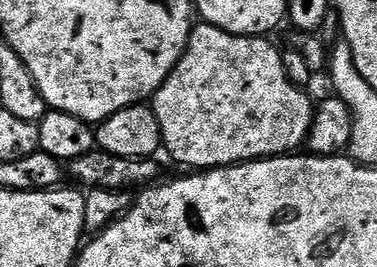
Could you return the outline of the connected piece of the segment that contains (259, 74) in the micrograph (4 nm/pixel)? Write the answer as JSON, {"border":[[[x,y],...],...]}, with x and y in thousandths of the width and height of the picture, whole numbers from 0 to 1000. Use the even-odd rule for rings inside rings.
{"border":[[[531,79],[512,97],[499,176],[488,206],[472,228],[472,243],[440,288],[440,303],[414,341],[398,375],[398,397],[408,438],[419,438],[424,472],[424,532],[432,562],[446,562],[446,581],[467,610],[480,610],[488,633],[560,633],[565,625],[623,625],[631,610],[668,610],[676,596],[729,596],[748,581],[782,569],[809,547],[817,502],[828,479],[828,438],[833,427],[833,371],[825,371],[809,330],[796,326],[759,273],[753,210],[745,180],[732,180],[727,165],[711,161],[708,142],[671,139],[663,131],[613,131],[568,94]]]}

